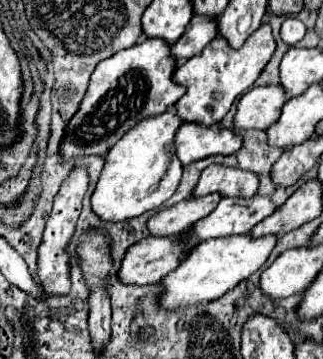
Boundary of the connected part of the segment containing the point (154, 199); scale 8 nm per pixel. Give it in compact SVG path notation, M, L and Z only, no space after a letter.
M171 107L159 117L145 117L139 123L141 125L129 129L129 133L123 135L105 157L105 167L91 197L93 211L101 217L101 221L117 223L137 217L145 211L153 211L167 201L179 185L183 165L175 157L173 143L175 129L179 129L181 121L175 117L175 109Z

